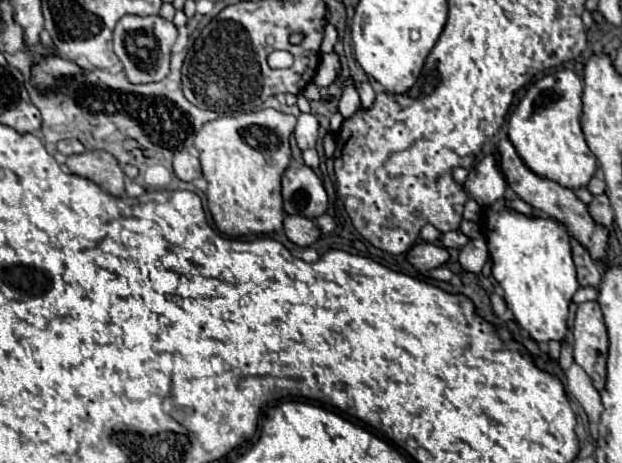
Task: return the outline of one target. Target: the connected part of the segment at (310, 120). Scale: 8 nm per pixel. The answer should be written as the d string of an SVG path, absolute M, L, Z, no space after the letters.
M301 113L297 117L297 125L295 125L295 141L299 145L299 149L309 149L315 147L317 143L317 135L319 135L319 121L313 113Z

